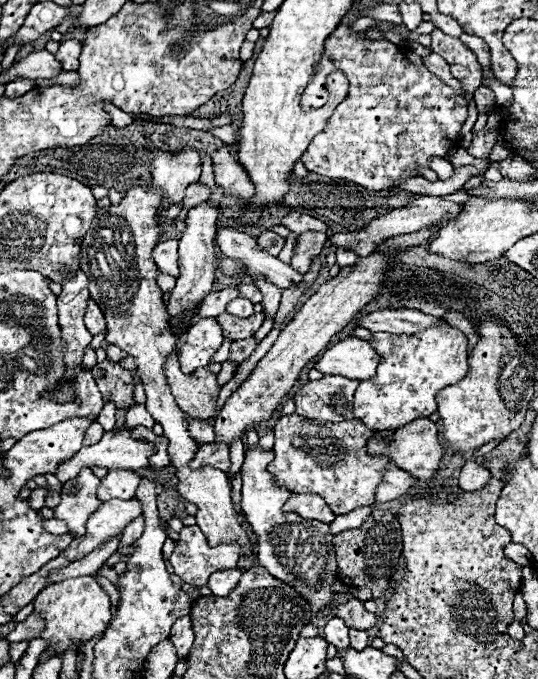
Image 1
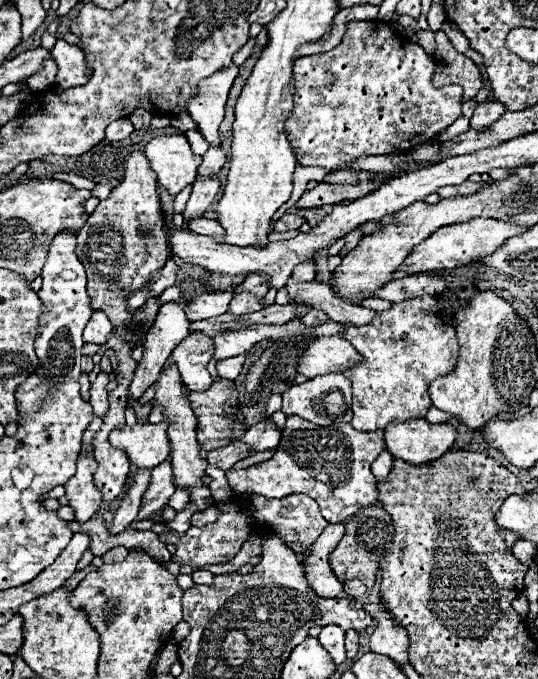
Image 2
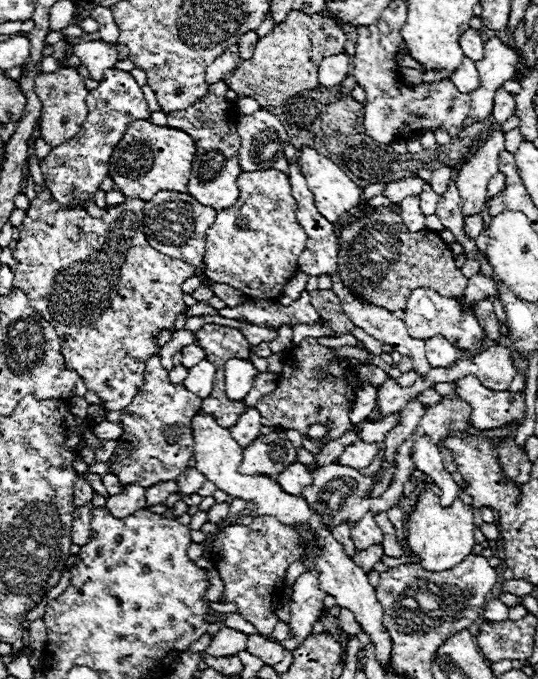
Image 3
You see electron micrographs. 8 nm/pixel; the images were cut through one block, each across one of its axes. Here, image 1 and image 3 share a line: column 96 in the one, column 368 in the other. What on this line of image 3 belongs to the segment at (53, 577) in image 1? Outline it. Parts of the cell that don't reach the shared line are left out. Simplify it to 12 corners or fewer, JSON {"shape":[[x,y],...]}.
{"shape":[[374,544],[366,550],[356,550],[352,560],[370,572],[384,556],[382,546]]}

